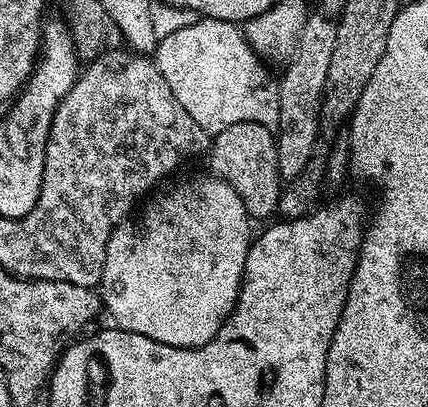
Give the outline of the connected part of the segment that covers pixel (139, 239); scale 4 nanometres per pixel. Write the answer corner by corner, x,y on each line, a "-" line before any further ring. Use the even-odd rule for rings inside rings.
203,173
199,179
190,179
187,183
178,183
171,189
170,195
162,195
158,203
154,203
146,211
146,227
129,227
123,225
112,233
112,237
106,246
106,256
104,257
104,273
100,284
100,303
108,314
114,318
115,328
140,333
144,337
152,337
152,341
160,341
164,345
173,347
199,347
216,337
216,333
221,329
226,318
230,316
231,309
238,299
238,290
242,287
242,277
245,275
244,261
248,257
248,249
252,242
250,235
252,220
244,209
244,203
230,185
224,180
209,173

